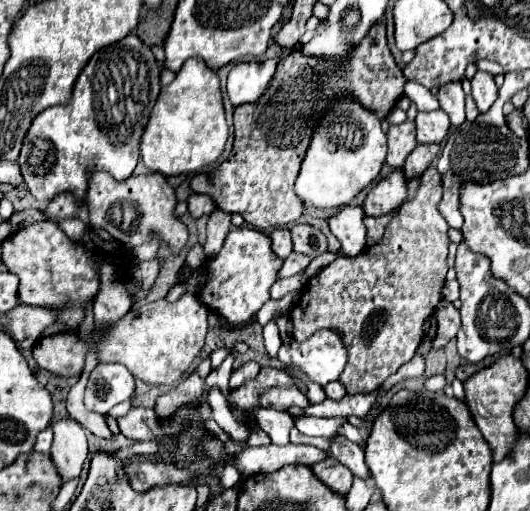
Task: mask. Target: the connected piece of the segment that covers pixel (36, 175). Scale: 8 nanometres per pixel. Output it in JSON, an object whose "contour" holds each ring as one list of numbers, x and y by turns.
{"contour":[[136,34,96,52,78,76,72,100,38,114,24,138,18,164,30,194,42,204,66,192,84,202,92,172,104,170,116,180,130,178,140,160,140,138,158,96,160,66]]}

